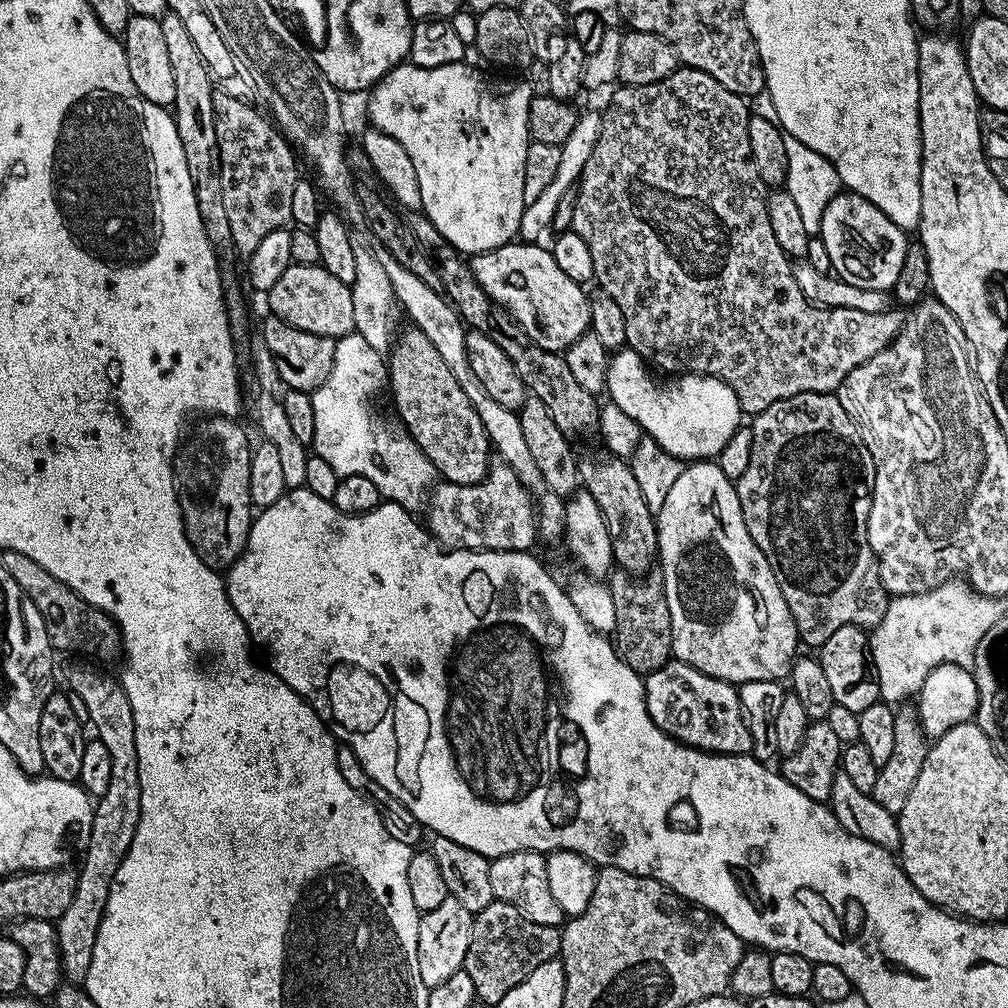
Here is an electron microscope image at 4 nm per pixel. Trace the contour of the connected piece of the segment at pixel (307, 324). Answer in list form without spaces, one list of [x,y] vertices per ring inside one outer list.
[[[318,264],[290,265],[282,278],[266,293],[267,311],[273,316],[298,326],[298,330],[310,330],[310,334],[322,334],[339,338],[356,331],[354,326],[354,298],[346,282],[338,282],[330,270]]]

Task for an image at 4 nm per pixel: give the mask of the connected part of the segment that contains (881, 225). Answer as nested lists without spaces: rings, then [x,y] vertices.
[[[841,191],[840,195],[833,198],[830,206],[826,206],[826,214],[822,214],[822,226],[818,239],[826,246],[826,254],[830,254],[832,272],[840,279],[850,282],[850,286],[862,286],[862,290],[878,290],[888,292],[895,286],[899,271],[902,270],[903,259],[906,258],[909,237],[874,202],[866,202],[856,192]]]

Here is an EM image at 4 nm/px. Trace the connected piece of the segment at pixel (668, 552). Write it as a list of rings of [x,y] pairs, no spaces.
[[[692,462],[684,466],[678,474],[678,480],[670,489],[656,517],[656,551],[658,553],[658,572],[664,577],[664,589],[666,590],[666,606],[670,606],[670,622],[672,623],[672,655],[684,664],[694,666],[702,674],[710,678],[725,680],[728,684],[741,685],[746,682],[766,682],[778,680],[781,682],[789,679],[792,671],[792,662],[798,655],[798,649],[802,641],[800,632],[792,617],[790,606],[786,606],[786,598],[782,598],[782,590],[774,578],[774,570],[758,550],[754,538],[750,538],[750,530],[746,530],[746,522],[742,518],[742,506],[738,502],[738,494],[733,481],[726,478],[726,474],[720,472],[720,465],[716,462]]]

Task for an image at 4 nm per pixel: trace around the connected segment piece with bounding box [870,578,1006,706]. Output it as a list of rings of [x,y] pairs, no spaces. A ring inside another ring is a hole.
[[[960,578],[948,580],[922,594],[894,596],[889,599],[888,609],[882,622],[871,633],[872,661],[880,683],[880,699],[883,703],[899,705],[908,695],[919,693],[920,683],[934,670],[943,664],[957,664],[966,669],[973,667],[978,649],[983,645],[985,634],[992,629],[1005,615],[1001,601],[995,596],[984,596],[971,584]]]

